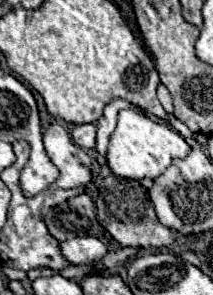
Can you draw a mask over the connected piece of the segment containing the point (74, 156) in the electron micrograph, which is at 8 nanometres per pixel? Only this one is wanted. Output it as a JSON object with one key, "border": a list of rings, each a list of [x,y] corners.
{"border":[[[54,123],[44,131],[44,149],[48,159],[60,171],[60,177],[48,187],[48,191],[74,189],[90,183],[92,179],[90,157],[78,145],[74,145],[74,141],[70,139],[62,125]]]}

